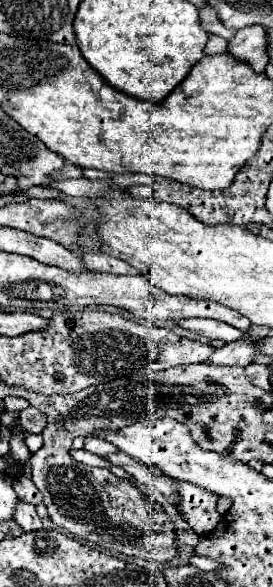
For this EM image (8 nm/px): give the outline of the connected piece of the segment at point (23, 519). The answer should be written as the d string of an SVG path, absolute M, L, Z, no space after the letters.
M20 504L20 510L16 510L16 522L22 526L24 532L36 532L42 528L42 520L36 514L36 508L32 504Z

